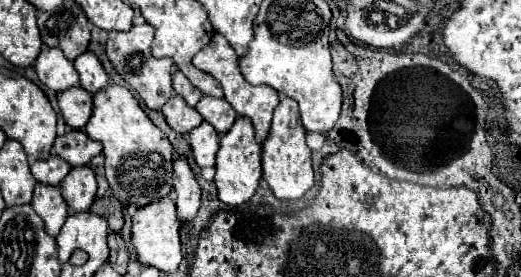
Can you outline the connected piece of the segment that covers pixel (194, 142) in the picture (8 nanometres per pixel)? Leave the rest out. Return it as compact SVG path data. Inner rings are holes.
M201 122L195 130L189 132L189 144L199 168L215 164L215 152L219 150L219 134L209 122Z

